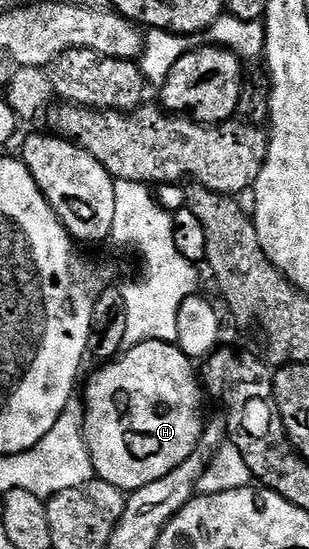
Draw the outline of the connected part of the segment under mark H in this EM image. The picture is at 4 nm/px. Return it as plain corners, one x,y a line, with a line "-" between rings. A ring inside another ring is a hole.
164,340
142,342
138,346
127,349
119,358
97,368
100,369
89,378
88,385
85,386
84,393
82,393
84,402
84,437
90,450
92,471
99,479
110,482
110,486
118,486
125,494
131,494
137,492
142,486
150,486
150,482
158,482
158,478
166,478
166,474
170,474
170,470
174,470
182,462
186,462
186,458
190,458
192,453
196,451
200,435
204,432
206,423
206,415
204,416
204,400
206,401
206,396
202,391
197,369
196,372
192,369
195,368
193,361
189,360
187,354
176,344
167,344

